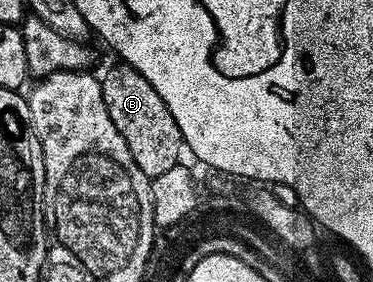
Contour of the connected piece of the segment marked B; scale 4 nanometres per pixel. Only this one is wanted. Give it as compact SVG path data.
M125 62L115 63L115 68L110 68L106 76L101 77L104 106L108 106L108 118L120 130L124 142L128 142L128 150L132 150L132 158L136 158L136 166L144 170L144 174L151 178L172 170L184 156L184 145L180 126L176 126L176 118L172 118L172 110L156 94L152 82L144 78Z

